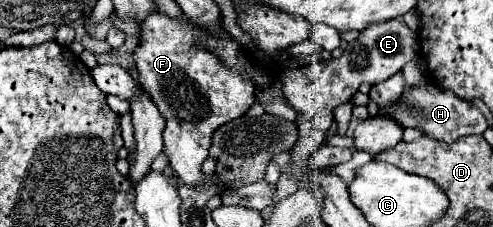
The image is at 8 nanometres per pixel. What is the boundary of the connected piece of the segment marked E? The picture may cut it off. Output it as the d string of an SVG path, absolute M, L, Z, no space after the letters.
M390 20L386 24L372 24L370 28L362 30L360 38L350 42L348 48L340 58L330 60L318 60L308 66L300 66L294 70L284 72L282 76L282 92L290 106L296 110L298 118L298 132L300 138L292 148L292 164L288 166L290 172L284 172L278 180L278 200L286 198L288 194L296 192L298 182L302 180L306 168L308 168L308 156L320 148L326 140L328 128L334 124L332 112L336 106L350 102L350 98L358 92L360 84L378 84L382 80L388 80L390 76L398 74L414 56L418 50L418 34L410 30L400 20Z

